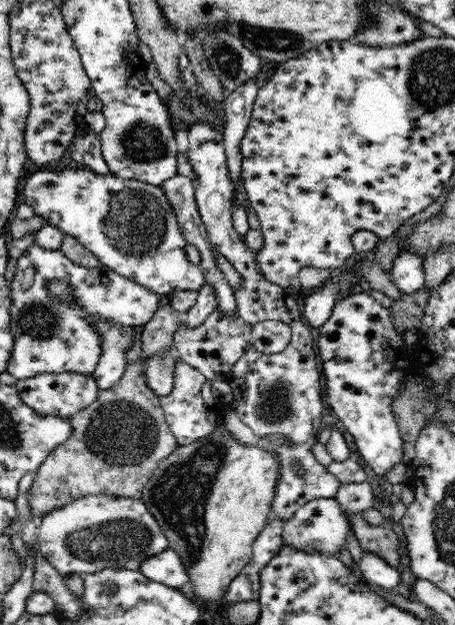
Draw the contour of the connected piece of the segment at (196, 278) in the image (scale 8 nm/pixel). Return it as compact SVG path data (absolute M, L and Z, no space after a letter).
M65 167L62 170L44 170L40 169L34 172L27 180L26 185L23 190L25 203L32 206L34 210L34 215L42 217L44 224L50 224L59 230L64 232L64 235L69 235L82 245L86 246L94 257L98 258L102 265L122 276L126 276L128 279L136 281L136 283L142 284L142 286L150 289L150 291L158 294L162 299L166 300L173 291L200 291L200 288L205 283L205 277L201 266L196 266L192 263L187 256L185 247L187 246L187 241L180 231L180 226L178 225L174 210L172 209L171 203L168 201L166 194L164 193L163 187L150 185L149 183L142 183L141 181L136 181L135 179L122 179L121 177L116 177L111 173L102 175L100 173L94 173L94 171L88 169L87 167Z

